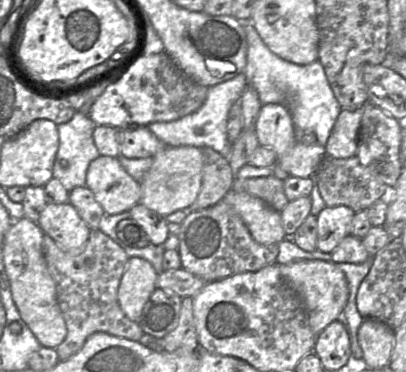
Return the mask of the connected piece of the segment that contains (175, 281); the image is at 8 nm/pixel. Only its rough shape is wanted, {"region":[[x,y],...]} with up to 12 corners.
{"region":[[179,268],[158,275],[156,287],[182,299],[207,284]]}

